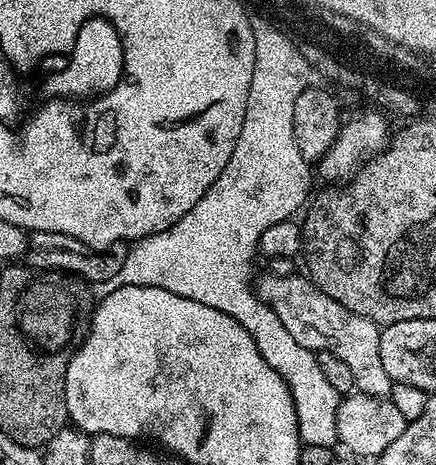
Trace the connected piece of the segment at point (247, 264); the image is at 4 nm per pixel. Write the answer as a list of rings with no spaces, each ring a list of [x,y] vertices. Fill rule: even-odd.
[[[265,16],[251,17],[254,30],[254,78],[250,78],[246,114],[242,130],[238,134],[238,142],[234,142],[230,162],[226,162],[222,174],[218,174],[210,190],[206,190],[204,196],[198,198],[194,210],[178,218],[174,226],[144,236],[129,247],[126,262],[122,262],[122,270],[118,270],[115,283],[126,286],[158,286],[162,290],[170,290],[170,294],[194,298],[194,302],[202,302],[202,306],[214,306],[214,310],[230,314],[234,322],[241,324],[252,335],[262,358],[266,358],[272,369],[287,382],[294,398],[301,441],[310,446],[332,448],[337,443],[338,406],[342,394],[334,390],[326,374],[322,374],[319,355],[306,346],[298,346],[286,326],[278,322],[278,314],[262,303],[254,291],[252,259],[258,256],[262,234],[266,234],[266,230],[270,230],[274,222],[291,220],[297,215],[296,211],[299,213],[305,207],[309,199],[310,184],[309,161],[302,158],[298,142],[294,142],[294,102],[298,102],[298,94],[302,94],[302,90],[310,86],[308,75],[313,75],[314,69],[299,52],[297,41],[283,27],[275,28],[276,24]]]

